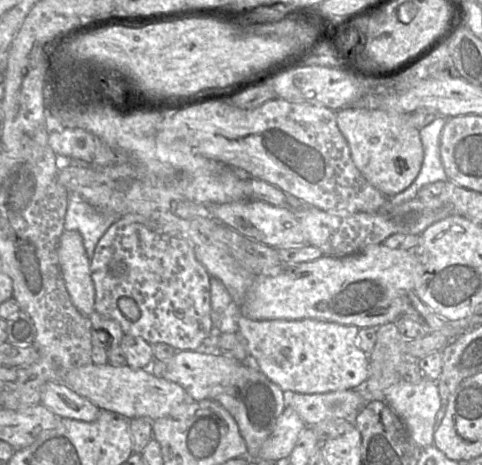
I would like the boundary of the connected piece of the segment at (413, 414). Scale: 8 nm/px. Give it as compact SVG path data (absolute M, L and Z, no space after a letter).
M423 378L419 383L412 384L401 380L384 393L383 400L400 417L420 448L433 444L436 414L442 405L436 381Z

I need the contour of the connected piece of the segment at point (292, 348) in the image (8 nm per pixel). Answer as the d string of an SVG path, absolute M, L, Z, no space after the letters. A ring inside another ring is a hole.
M238 317L238 334L244 341L249 361L283 391L319 394L359 389L369 376L369 355L358 345L359 328L312 318L300 320L251 320Z

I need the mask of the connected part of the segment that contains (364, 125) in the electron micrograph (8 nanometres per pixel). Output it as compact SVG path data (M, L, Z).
M346 106L336 111L336 121L339 130L348 142L355 166L372 186L389 198L412 184L421 169L424 150L420 130L410 123L410 114Z

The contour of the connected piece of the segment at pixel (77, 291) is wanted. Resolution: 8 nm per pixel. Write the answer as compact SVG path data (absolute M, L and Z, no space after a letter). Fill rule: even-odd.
M63 231L57 254L66 289L76 309L86 317L94 313L95 287L83 238L78 231Z

